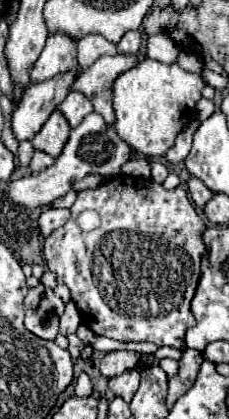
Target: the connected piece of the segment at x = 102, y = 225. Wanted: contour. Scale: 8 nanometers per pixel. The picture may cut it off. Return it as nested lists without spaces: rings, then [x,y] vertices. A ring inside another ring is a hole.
[[[119,174],[101,182],[97,188],[77,194],[71,206],[71,220],[45,240],[43,256],[47,270],[71,290],[83,324],[95,334],[119,342],[151,342],[159,348],[171,346],[183,350],[185,330],[195,324],[189,304],[199,280],[199,260],[203,254],[199,234],[203,230],[205,222],[181,186],[165,190],[157,182]]]

